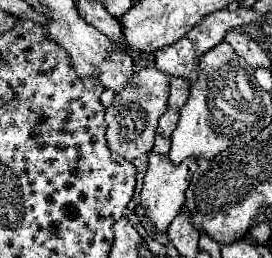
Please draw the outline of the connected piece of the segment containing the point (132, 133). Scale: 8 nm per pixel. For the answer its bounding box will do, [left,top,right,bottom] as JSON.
[105,66,169,160]

